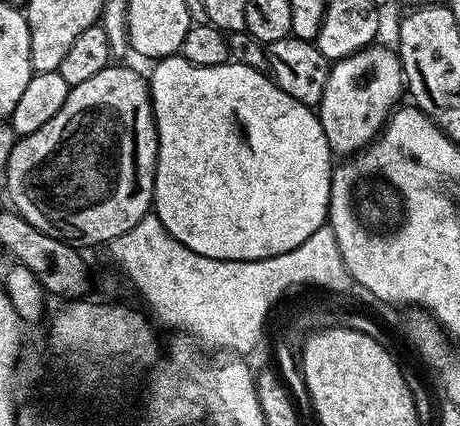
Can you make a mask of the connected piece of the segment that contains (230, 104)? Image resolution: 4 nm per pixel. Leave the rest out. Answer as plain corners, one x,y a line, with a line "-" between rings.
177,53
165,59
155,60
156,67
150,74
150,90
152,92
152,112
158,133
158,157
156,158
156,176
154,177
154,193
152,205
155,215
166,225
166,229
182,245
194,249
194,253
214,257
215,259
265,259
293,251
306,237
314,233
314,229
325,226
328,217
328,198
332,188
332,172
334,170
334,153
326,141
326,133
320,124
320,116
313,108
302,101
294,101
290,93
286,93
263,70
251,67
248,63
229,61
222,65
194,65

